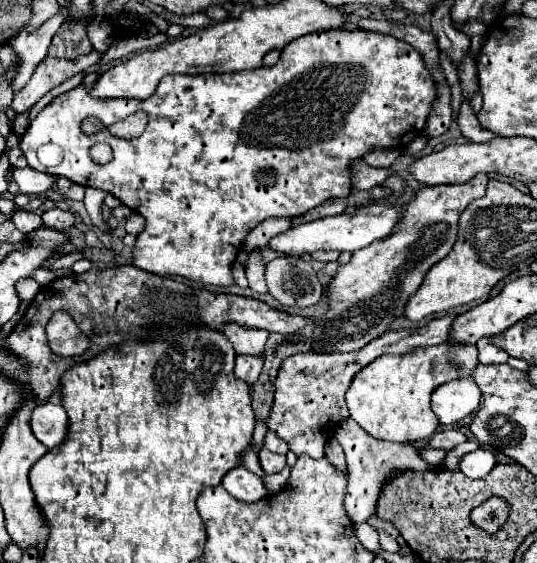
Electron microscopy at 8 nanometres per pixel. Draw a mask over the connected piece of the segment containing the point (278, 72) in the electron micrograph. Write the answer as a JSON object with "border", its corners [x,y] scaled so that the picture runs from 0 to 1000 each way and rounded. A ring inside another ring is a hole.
{"border":[[[603,53],[603,57],[585,57],[585,60],[566,60],[562,67],[551,67],[547,75],[533,78],[525,89],[521,107],[510,117],[488,117],[488,121],[473,121],[473,124],[458,124],[458,128],[432,128],[432,131],[380,131],[380,135],[339,135],[339,131],[317,131],[309,139],[298,142],[291,163],[272,174],[272,178],[182,178],[168,171],[168,156],[171,153],[142,153],[130,163],[119,163],[112,171],[104,171],[67,210],[63,217],[56,217],[52,231],[45,234],[41,249],[37,249],[37,263],[45,270],[45,277],[52,281],[52,295],[71,302],[71,306],[89,306],[97,313],[119,313],[138,327],[149,330],[175,330],[175,334],[190,334],[205,345],[212,345],[231,366],[246,369],[250,377],[264,380],[272,387],[272,405],[268,412],[257,419],[253,437],[250,437],[250,472],[294,487],[294,490],[324,490],[335,487],[350,497],[361,501],[376,501],[376,504],[399,504],[399,508],[432,508],[436,494],[432,494],[432,462],[443,451],[451,426],[458,423],[458,416],[484,398],[495,387],[507,384],[562,384],[574,373],[596,366],[600,359],[622,352],[622,348],[648,348],[655,337],[652,327],[652,291],[659,284],[678,281],[678,274],[700,259],[741,259],[752,263],[760,259],[771,245],[778,245],[790,231],[790,220],[797,213],[804,181],[812,174],[812,149],[786,107],[786,99],[756,75],[723,64],[723,60],[708,60],[708,57],[682,57],[682,53],[659,53],[659,57],[641,57],[641,53]],[[268,195],[276,199],[276,220],[264,242],[250,245],[250,249],[227,249],[227,245],[212,245],[205,234],[197,234],[201,224],[209,224],[220,213],[231,213],[235,206]],[[160,210],[182,210],[194,220],[190,234],[179,238],[156,238],[153,234],[153,217]],[[101,252],[108,259],[115,259],[119,266],[119,284],[115,291],[89,298],[82,291],[71,291],[71,263],[78,256]],[[179,252],[197,252],[209,270],[212,281],[197,291],[179,291],[168,281],[168,263]]]}

